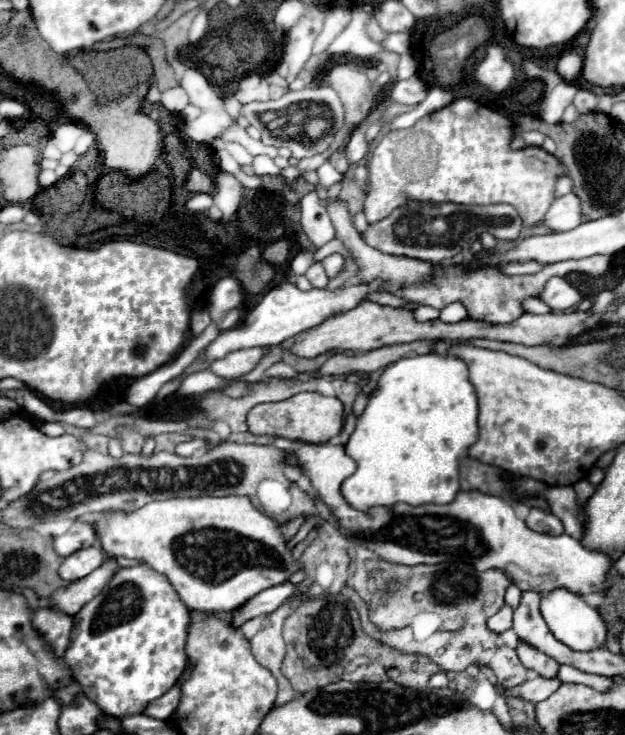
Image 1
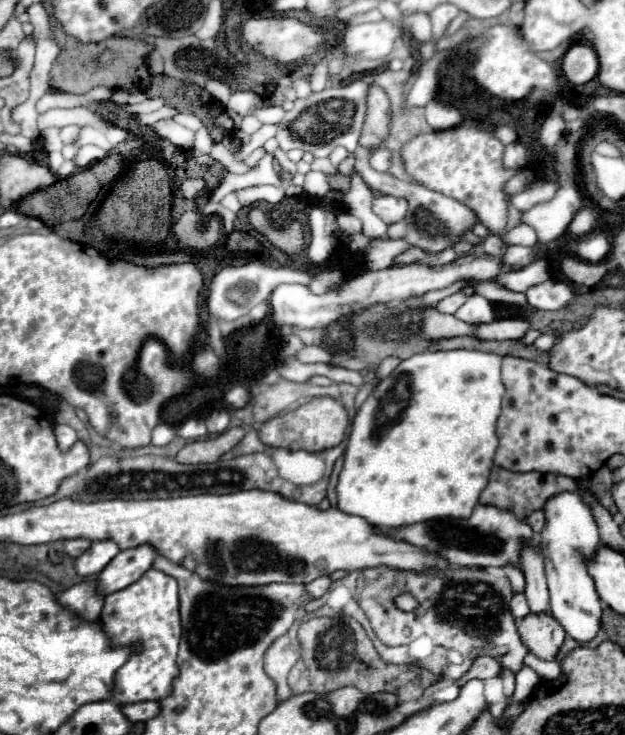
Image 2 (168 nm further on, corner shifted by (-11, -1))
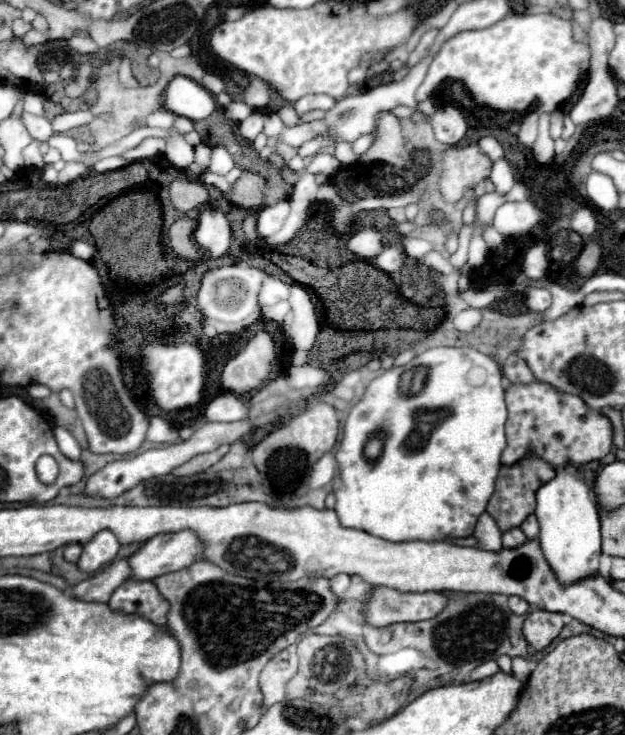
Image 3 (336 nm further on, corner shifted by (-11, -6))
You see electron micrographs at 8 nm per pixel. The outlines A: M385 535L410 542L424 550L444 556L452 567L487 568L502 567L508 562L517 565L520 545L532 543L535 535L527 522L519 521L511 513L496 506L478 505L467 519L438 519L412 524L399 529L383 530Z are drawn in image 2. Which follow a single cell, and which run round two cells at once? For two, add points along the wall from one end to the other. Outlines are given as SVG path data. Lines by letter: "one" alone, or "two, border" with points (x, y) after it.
A: one

